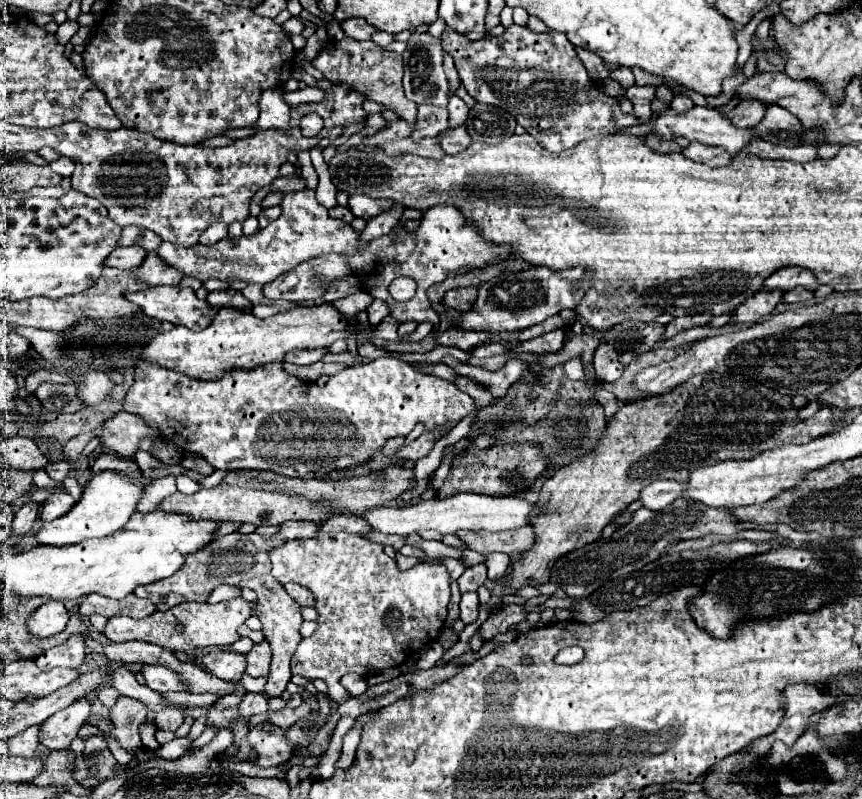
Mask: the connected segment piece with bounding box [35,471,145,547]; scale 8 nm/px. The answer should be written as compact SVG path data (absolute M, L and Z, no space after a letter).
M103 471L103 473L95 475L85 485L81 501L69 513L65 513L65 517L59 517L57 521L47 523L45 527L41 527L35 533L37 543L63 547L63 545L75 545L75 543L91 539L91 537L105 537L109 533L119 531L133 515L135 505L143 493L143 487L145 487L145 479L141 479L141 483L131 483L129 479L119 477L117 473L111 473L111 471Z

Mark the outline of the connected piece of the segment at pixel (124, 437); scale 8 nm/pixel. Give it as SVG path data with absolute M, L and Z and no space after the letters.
M119 411L115 417L107 419L101 433L103 445L115 451L119 457L133 457L145 437L157 441L157 429L153 429L143 417L127 411Z

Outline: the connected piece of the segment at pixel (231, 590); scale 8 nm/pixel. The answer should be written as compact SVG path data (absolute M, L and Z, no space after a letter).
M221 585L217 587L211 597L207 599L209 603L219 603L219 601L225 601L225 599L233 599L233 597L239 597L241 595L241 589L239 587L231 587L231 585Z

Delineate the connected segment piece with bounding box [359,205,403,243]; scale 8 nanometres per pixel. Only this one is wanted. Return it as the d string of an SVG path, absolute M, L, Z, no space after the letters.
M395 205L391 211L385 211L373 219L369 219L365 229L359 233L359 241L367 243L367 241L379 239L383 235L389 235L393 231L393 227L399 223L401 213L403 213L403 205Z

